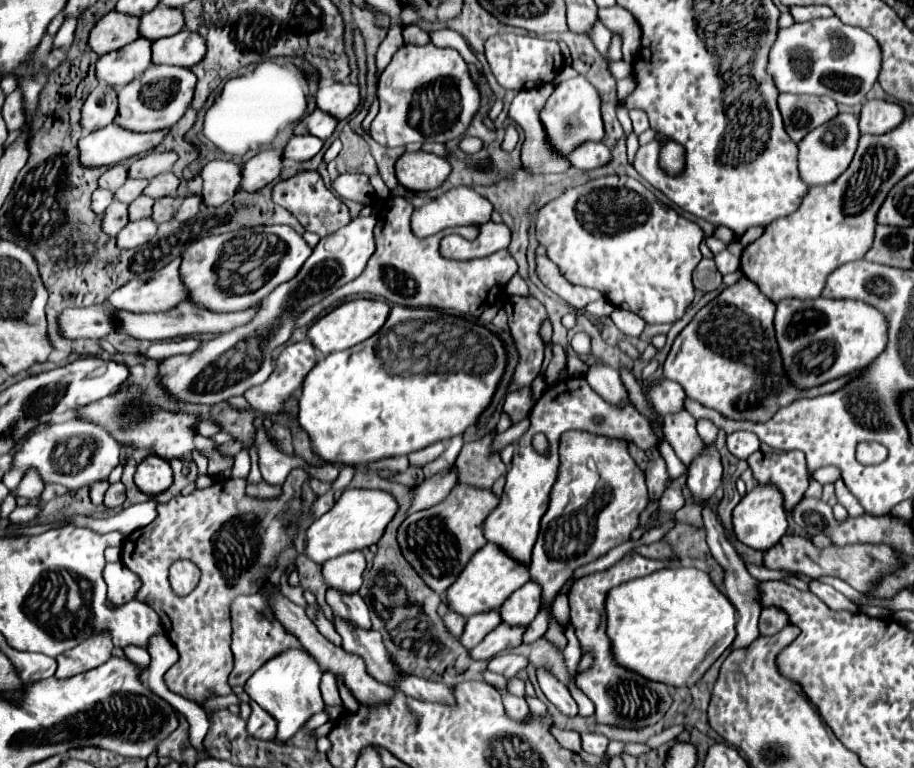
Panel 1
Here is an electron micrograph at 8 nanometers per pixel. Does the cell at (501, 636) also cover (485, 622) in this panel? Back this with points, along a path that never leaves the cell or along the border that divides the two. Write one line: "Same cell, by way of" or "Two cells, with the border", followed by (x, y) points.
Two cells, with the border (470, 650), (479, 645), (481, 640), (484, 640), (484, 637), (487, 637), (488, 633), (491, 633), (502, 622)

